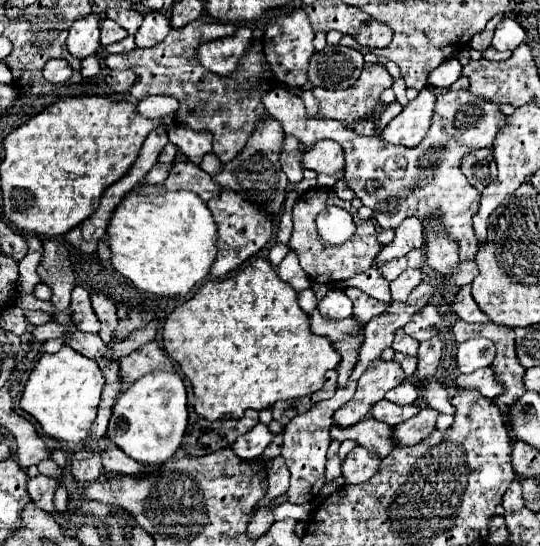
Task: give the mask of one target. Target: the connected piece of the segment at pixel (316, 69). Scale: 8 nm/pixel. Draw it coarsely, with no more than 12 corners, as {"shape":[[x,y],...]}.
{"shape":[[327,46],[309,62],[309,82],[349,88],[363,54]]}

